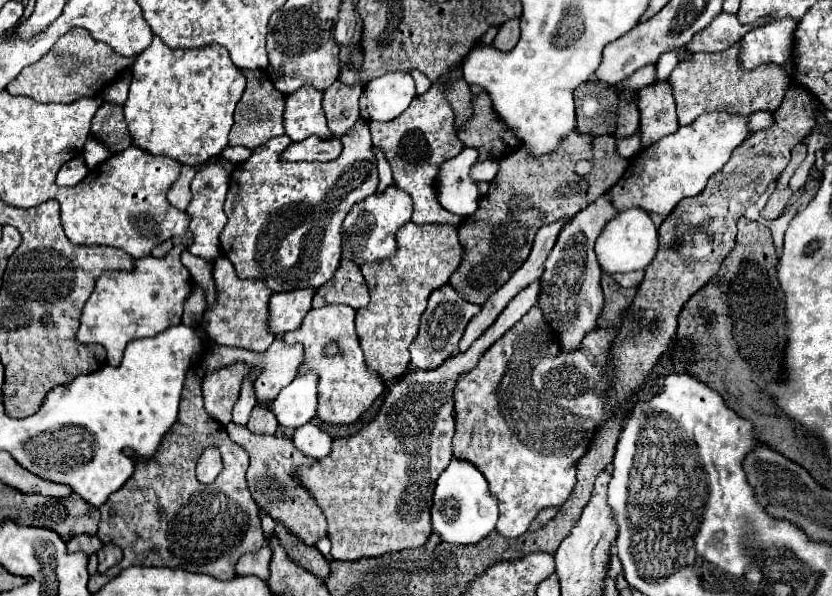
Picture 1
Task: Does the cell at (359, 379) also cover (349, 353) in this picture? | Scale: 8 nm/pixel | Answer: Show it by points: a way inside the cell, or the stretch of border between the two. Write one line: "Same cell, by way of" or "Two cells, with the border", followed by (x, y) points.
Same cell, by way of (355, 365)

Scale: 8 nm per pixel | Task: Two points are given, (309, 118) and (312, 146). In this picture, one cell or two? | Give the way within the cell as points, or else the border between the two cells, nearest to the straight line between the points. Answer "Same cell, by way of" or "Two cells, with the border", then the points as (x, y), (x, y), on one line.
Two cells, with the border (291, 143), (301, 142), (302, 140), (309, 138), (310, 136), (317, 136), (321, 139), (330, 139), (335, 137)

